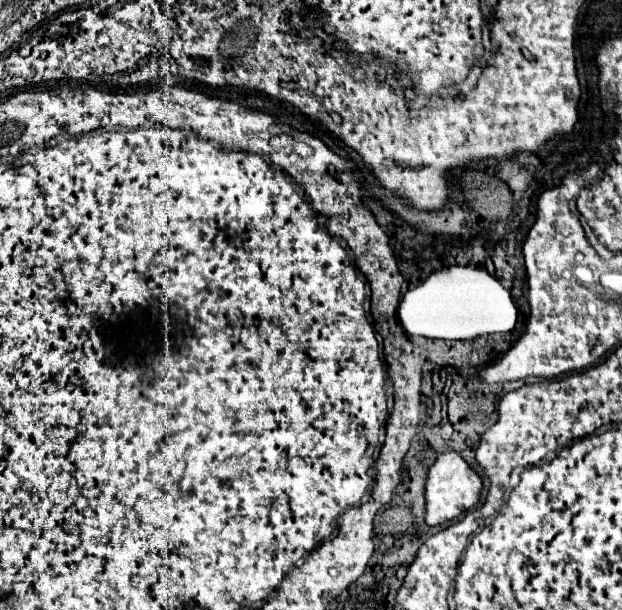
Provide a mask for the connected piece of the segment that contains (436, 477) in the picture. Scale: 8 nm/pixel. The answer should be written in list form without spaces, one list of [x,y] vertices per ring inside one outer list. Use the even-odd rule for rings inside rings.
[[[445,451],[435,459],[427,473],[425,485],[425,523],[427,525],[443,525],[467,509],[471,509],[479,501],[481,493],[481,479],[479,475],[463,461],[463,457],[455,451]]]

